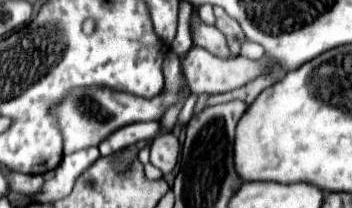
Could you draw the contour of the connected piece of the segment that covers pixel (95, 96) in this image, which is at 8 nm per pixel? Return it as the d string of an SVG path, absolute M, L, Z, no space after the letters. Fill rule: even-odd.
M170 51L166 55L164 77L166 77L164 91L158 97L152 97L152 99L130 97L124 91L114 91L114 89L108 89L108 87L72 89L58 105L54 105L50 109L50 113L56 117L56 125L58 125L60 133L62 133L62 139L64 139L64 155L80 151L80 149L86 149L86 147L96 147L110 133L114 133L116 129L120 129L120 127L124 127L128 123L160 121L162 115L166 113L166 109L178 101L178 93L180 93L182 73L180 73L178 55L174 51Z

